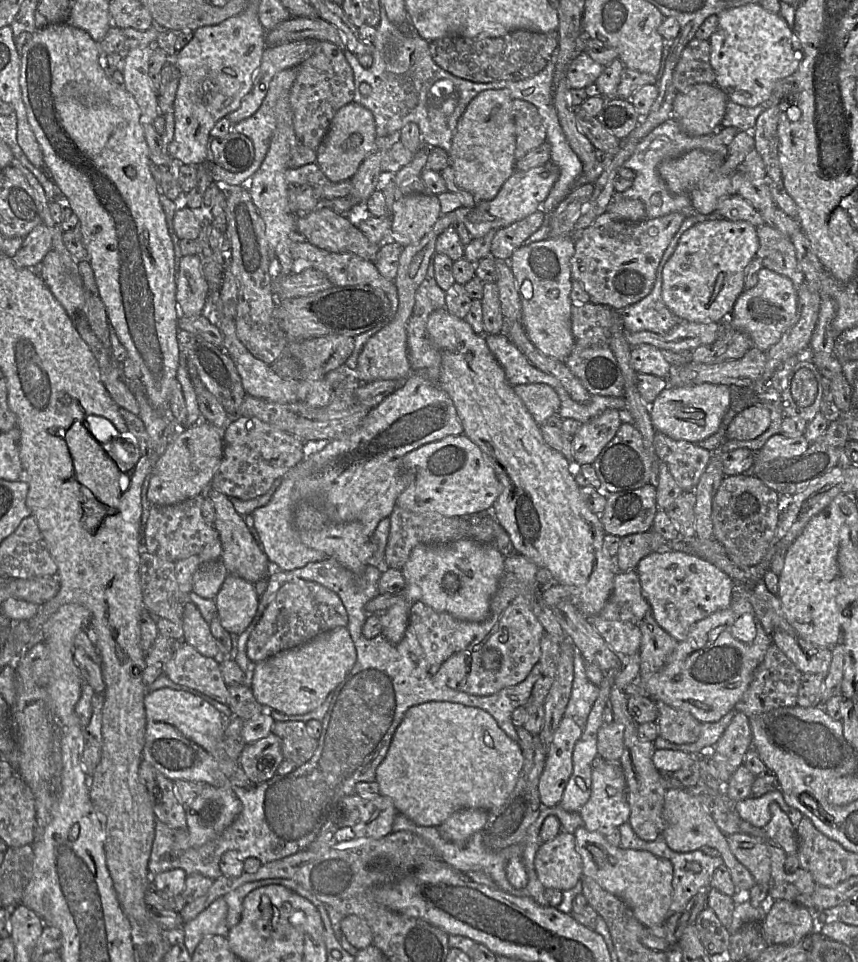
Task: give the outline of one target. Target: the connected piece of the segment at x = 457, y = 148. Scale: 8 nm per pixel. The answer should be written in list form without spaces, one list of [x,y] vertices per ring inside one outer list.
[[[507,89],[480,92],[460,117],[452,139],[450,166],[458,187],[469,192],[476,203],[496,197],[515,171],[515,124],[512,98]]]

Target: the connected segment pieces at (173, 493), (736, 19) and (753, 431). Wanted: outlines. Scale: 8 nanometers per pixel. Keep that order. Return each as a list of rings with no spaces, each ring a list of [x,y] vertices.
[[[209,422],[198,423],[179,430],[152,471],[147,498],[152,506],[178,504],[200,494],[205,494],[223,456],[222,430]]]
[[[759,3],[720,12],[709,42],[715,85],[723,90],[728,100],[744,107],[766,105],[777,82],[794,74],[800,62],[787,22],[780,13],[771,13]]]
[[[755,404],[737,412],[729,421],[725,440],[754,439],[767,430],[771,422],[770,410],[763,404]]]

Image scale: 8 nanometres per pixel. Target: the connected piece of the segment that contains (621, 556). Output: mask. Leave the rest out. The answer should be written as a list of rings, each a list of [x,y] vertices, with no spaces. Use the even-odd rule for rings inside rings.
[[[650,532],[630,534],[621,538],[615,564],[618,572],[635,570],[640,560],[649,555],[651,550]]]

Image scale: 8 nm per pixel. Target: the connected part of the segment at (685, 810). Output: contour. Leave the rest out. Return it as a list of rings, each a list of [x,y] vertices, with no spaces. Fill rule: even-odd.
[[[668,788],[664,797],[663,817],[665,828],[662,835],[670,849],[676,852],[692,852],[701,850],[704,846],[714,848],[720,853],[725,866],[729,869],[732,882],[737,892],[750,891],[756,884],[750,872],[732,854],[728,845],[727,836],[719,830],[702,804],[685,788]]]

